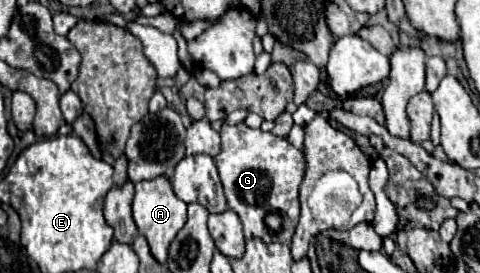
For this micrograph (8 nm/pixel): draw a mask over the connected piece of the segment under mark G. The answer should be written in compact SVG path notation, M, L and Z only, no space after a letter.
M224 121L220 137L222 147L214 161L220 171L228 209L240 217L244 235L260 237L266 243L290 243L300 217L298 187L304 177L304 153L294 149L286 139L262 129L252 129L244 121L238 125Z

